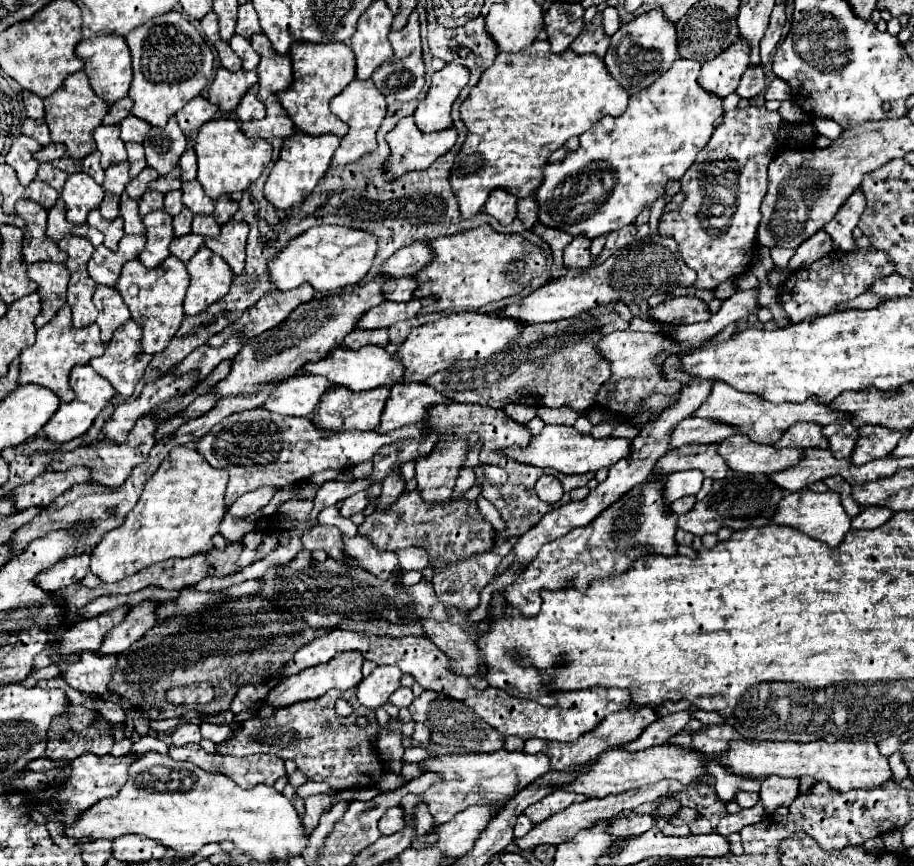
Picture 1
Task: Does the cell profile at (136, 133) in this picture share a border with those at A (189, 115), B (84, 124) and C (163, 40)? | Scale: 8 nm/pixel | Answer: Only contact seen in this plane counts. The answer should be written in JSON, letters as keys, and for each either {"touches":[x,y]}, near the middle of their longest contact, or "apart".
{"A":"apart","B":"apart","C":{"touches":[141,118]}}

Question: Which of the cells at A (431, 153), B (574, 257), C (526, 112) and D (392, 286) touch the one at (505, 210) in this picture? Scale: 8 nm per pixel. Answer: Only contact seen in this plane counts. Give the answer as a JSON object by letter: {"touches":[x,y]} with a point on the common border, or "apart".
{"A":"apart","B":"apart","C":{"touches":[502,189]},"D":"apart"}

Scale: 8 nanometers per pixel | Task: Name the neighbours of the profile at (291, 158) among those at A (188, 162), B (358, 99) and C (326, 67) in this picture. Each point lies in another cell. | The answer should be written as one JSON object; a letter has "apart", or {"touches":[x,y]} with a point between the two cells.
{"A":"apart","B":{"touches":[335,150]},"C":{"touches":[318,134]}}

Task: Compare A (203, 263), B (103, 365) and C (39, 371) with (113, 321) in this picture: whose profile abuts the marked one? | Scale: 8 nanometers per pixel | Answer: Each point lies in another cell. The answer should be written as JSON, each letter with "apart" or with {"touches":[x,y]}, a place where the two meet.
{"A":"apart","B":{"touches":[117,328]},"C":{"touches":[100,332]}}

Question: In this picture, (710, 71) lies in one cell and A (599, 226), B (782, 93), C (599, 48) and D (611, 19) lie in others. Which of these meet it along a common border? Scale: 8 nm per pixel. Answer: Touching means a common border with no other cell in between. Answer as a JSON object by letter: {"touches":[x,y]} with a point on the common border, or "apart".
{"A":{"touches":[705,88]},"B":"apart","C":"apart","D":"apart"}

